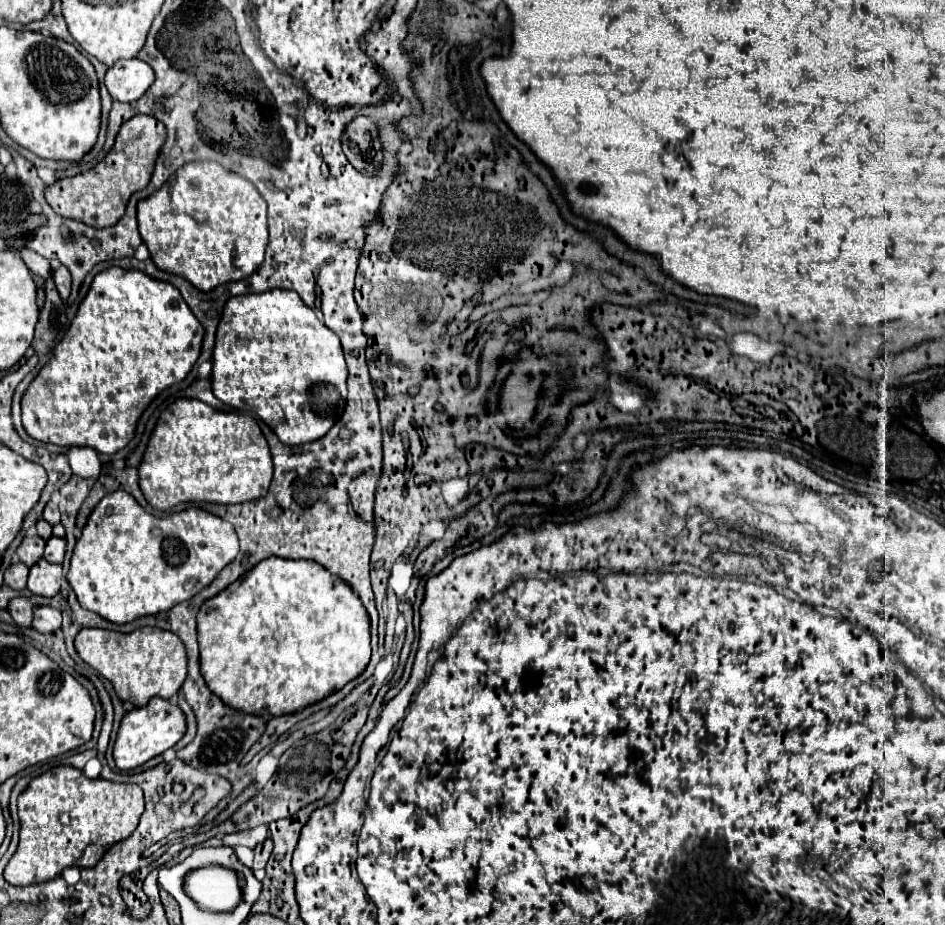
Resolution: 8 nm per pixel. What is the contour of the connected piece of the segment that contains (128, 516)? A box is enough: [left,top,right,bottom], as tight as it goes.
[68,491,238,625]

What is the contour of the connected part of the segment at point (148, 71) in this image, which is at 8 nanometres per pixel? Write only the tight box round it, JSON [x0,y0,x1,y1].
[106,59,154,103]

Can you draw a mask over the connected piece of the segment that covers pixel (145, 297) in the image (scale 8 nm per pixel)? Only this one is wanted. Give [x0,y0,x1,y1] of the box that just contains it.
[22,267,204,455]

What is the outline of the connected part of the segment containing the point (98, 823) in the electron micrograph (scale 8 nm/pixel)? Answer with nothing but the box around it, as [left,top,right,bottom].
[4,765,144,885]

